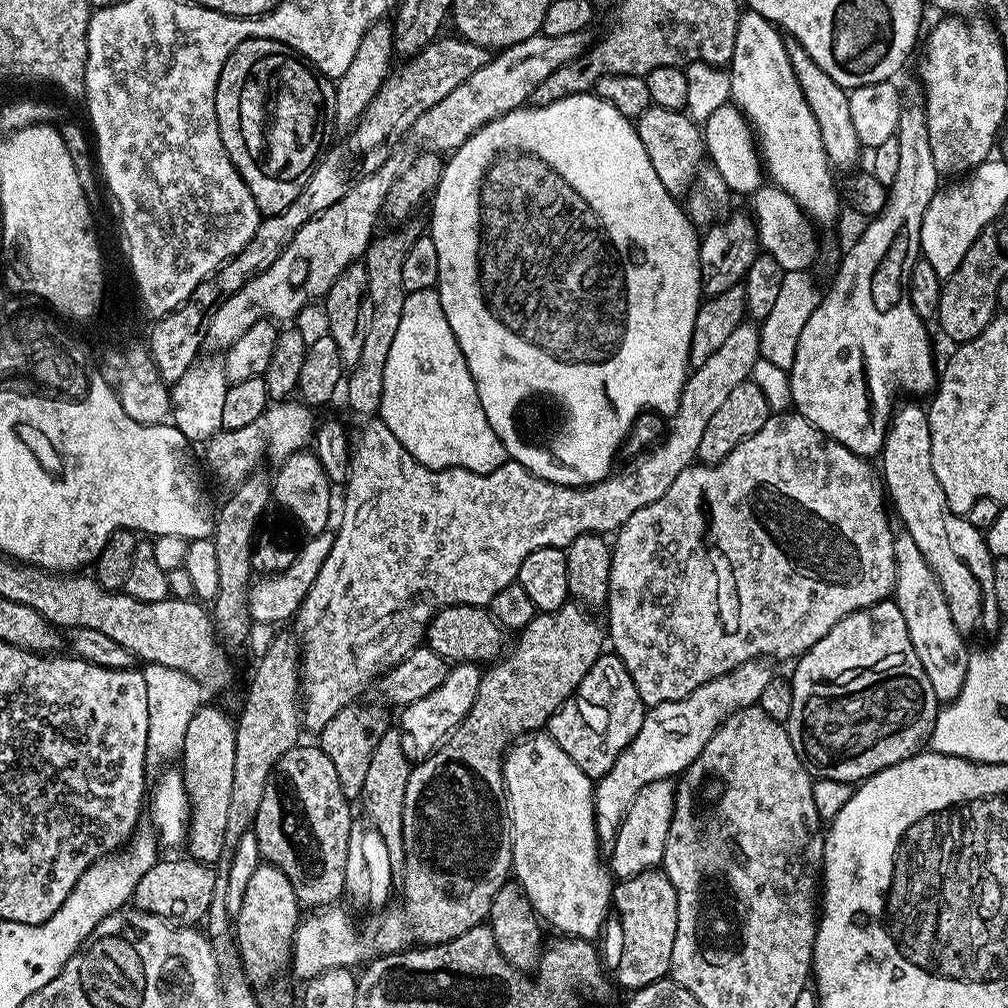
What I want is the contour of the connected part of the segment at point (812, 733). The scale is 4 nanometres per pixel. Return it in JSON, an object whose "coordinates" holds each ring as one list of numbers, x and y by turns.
{"coordinates":[[895,599,880,600,868,608,851,612,846,618,837,622,825,636,818,638,818,642,814,642,814,646,810,646,810,650,799,657,795,664,796,669,790,672,794,690,794,706,790,709,790,718,786,722,786,727,790,734,790,742,794,742,794,750,798,758,816,780,837,780,842,785,852,786,867,780,876,772,886,770,906,758,925,751,936,725,938,701,934,694,934,686,930,686,930,678,926,678,926,670,922,670,922,662,918,662,914,642,910,642,910,630,906,630,906,618,902,618,902,610,898,610]]}

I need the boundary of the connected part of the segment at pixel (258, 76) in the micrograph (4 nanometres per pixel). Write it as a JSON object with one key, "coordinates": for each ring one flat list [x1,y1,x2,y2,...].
{"coordinates":[[243,40,230,58,226,58,216,91,218,130,230,162,234,162,246,186,250,186,250,194,254,194,254,202,264,216,286,210,286,206,302,194,302,186,310,182,310,174,320,165,329,147,328,139,334,133,335,101,335,83,323,76,305,56,277,40]]}

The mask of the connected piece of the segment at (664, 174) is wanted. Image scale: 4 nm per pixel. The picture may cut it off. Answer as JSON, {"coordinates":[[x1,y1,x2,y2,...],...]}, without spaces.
{"coordinates":[[653,106,641,114,640,119,635,121,635,126,638,138,642,138,642,146,646,146,646,158,650,158,654,166,654,174,662,178,662,186,666,186,671,196,687,197,688,189,706,160,701,125,691,120,687,111,675,112]]}

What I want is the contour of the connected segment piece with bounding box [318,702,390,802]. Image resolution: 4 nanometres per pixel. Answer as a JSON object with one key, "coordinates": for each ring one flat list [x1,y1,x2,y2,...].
{"coordinates":[[383,703,348,704,330,722,326,722,324,729,318,733,318,747,324,751,326,758,334,762,334,770,338,773,338,786,342,786,342,794,346,794,349,802,356,802,363,797,366,786,366,770,370,770,370,758,374,746,382,742,382,734,390,731,388,724,389,709]]}

